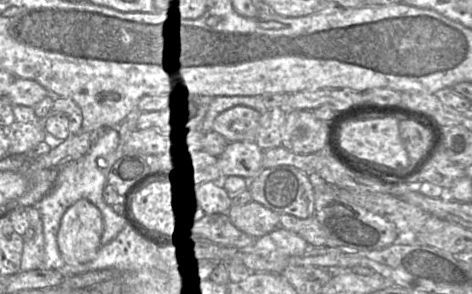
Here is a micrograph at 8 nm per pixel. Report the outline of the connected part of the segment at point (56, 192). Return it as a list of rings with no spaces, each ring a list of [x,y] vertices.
[[[136,112],[119,126],[109,128],[97,135],[91,149],[80,159],[68,163],[63,167],[52,167],[59,168],[58,177],[49,193],[37,206],[43,219],[43,230],[46,231],[45,258],[41,262],[41,269],[58,270],[68,265],[65,263],[58,249],[57,233],[64,213],[75,203],[74,200],[79,198],[87,199],[93,203],[102,214],[104,221],[104,230],[101,236],[102,244],[113,240],[126,225],[131,226],[127,214],[122,211],[118,214],[111,206],[105,203],[103,191],[107,185],[107,171],[104,169],[110,167],[124,153],[124,134],[130,134],[135,129],[137,129]]]

